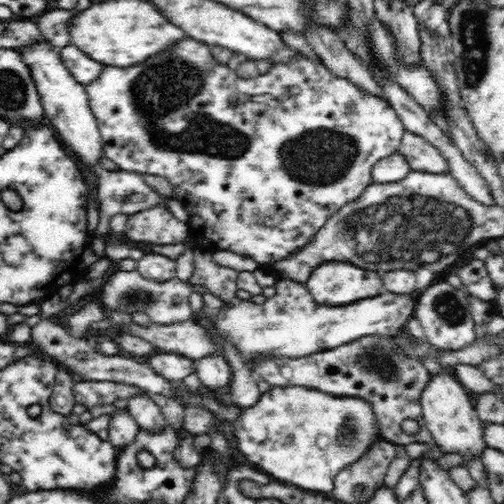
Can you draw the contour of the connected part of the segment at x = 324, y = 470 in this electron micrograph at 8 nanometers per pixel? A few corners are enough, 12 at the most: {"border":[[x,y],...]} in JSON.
{"border":[[272,386],[234,422],[275,482],[325,496],[368,452],[368,402]]}

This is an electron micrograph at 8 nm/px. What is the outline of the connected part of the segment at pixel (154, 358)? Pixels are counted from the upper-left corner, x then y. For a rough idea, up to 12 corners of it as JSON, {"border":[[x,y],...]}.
{"border":[[155,352],[147,363],[160,376],[175,382],[196,370],[191,358]]}

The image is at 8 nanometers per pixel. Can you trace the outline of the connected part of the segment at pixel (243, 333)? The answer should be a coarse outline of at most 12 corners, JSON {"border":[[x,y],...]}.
{"border":[[194,252],[189,278],[224,302],[210,330],[248,367],[364,335],[398,338],[416,294],[316,302],[284,278],[240,300],[232,268]]}

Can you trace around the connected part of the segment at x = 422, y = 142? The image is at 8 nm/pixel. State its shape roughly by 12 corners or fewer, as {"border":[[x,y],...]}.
{"border":[[406,131],[398,150],[410,170],[447,173],[440,150]]}

